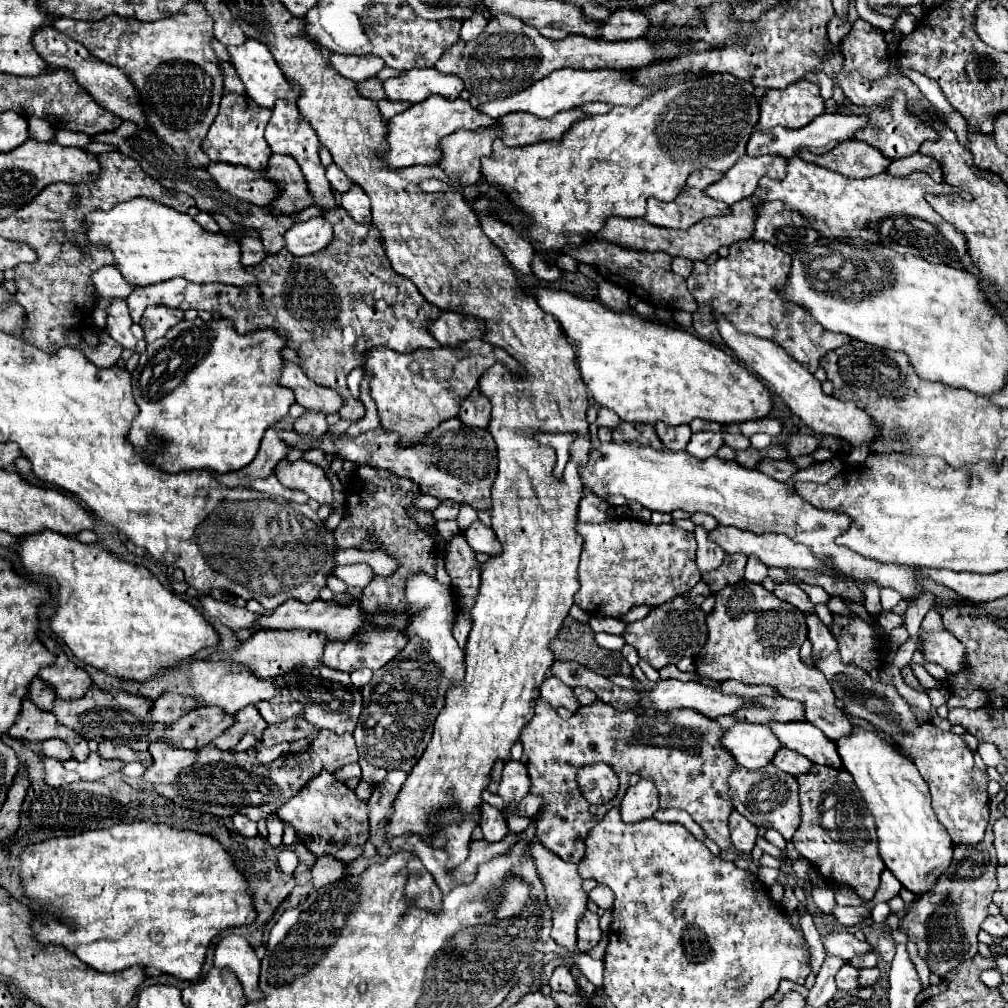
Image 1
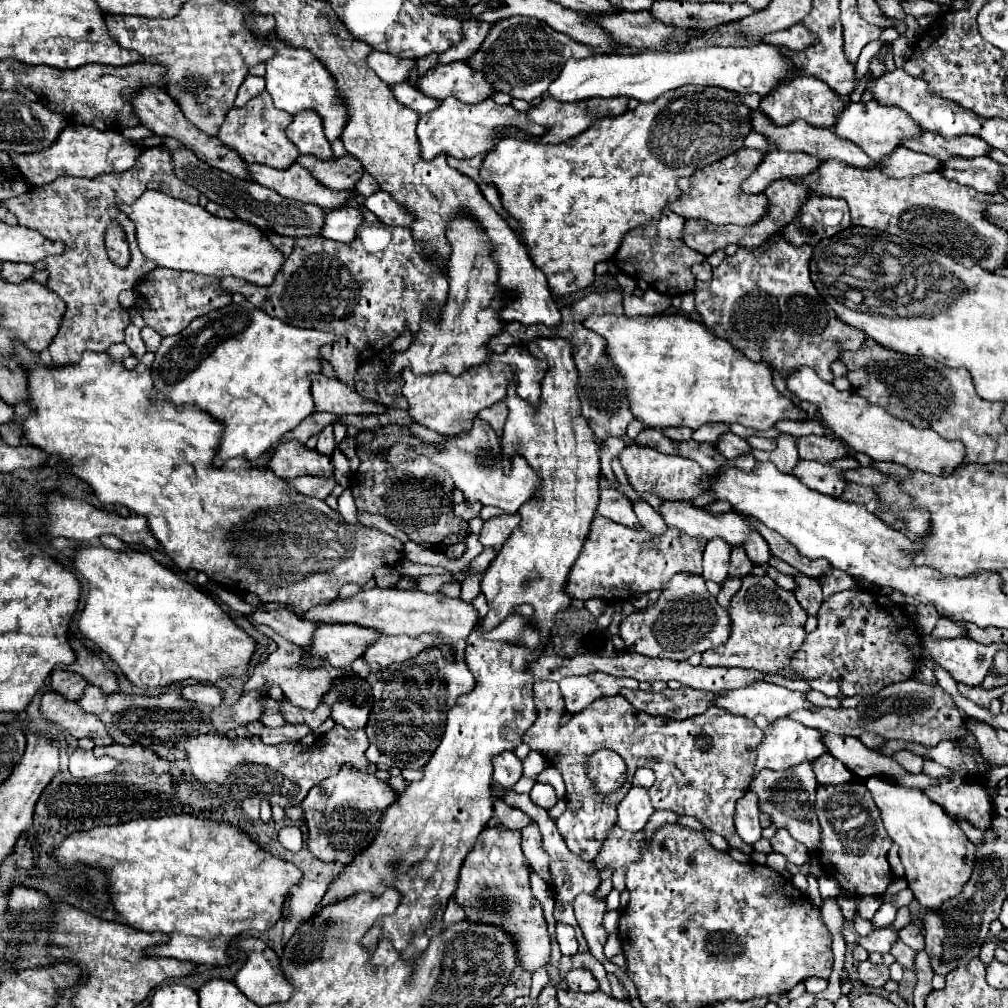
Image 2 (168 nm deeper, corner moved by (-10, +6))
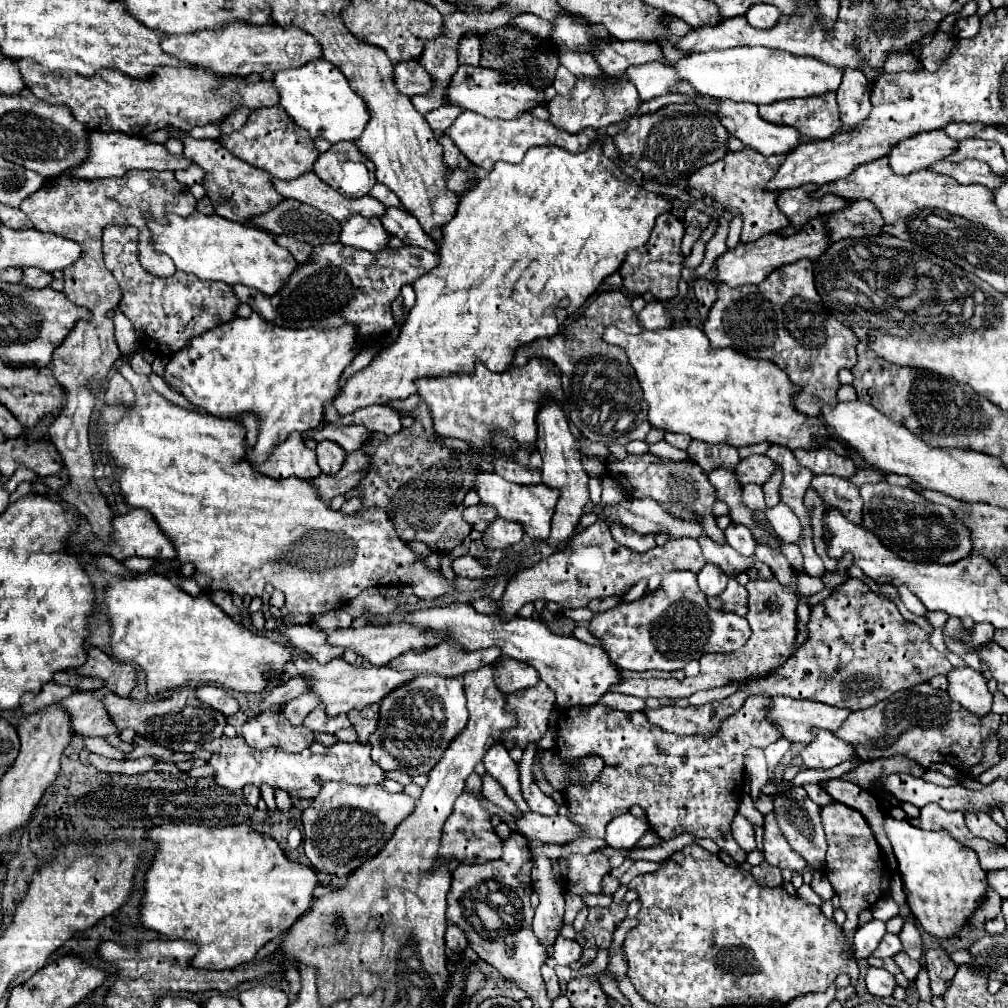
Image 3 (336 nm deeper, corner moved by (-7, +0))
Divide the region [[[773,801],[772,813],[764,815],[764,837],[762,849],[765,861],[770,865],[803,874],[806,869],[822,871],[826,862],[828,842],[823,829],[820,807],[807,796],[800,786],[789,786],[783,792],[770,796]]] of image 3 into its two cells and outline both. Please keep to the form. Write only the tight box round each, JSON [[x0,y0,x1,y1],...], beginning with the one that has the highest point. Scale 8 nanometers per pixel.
[[770,786,828,871],[762,813,809,874]]

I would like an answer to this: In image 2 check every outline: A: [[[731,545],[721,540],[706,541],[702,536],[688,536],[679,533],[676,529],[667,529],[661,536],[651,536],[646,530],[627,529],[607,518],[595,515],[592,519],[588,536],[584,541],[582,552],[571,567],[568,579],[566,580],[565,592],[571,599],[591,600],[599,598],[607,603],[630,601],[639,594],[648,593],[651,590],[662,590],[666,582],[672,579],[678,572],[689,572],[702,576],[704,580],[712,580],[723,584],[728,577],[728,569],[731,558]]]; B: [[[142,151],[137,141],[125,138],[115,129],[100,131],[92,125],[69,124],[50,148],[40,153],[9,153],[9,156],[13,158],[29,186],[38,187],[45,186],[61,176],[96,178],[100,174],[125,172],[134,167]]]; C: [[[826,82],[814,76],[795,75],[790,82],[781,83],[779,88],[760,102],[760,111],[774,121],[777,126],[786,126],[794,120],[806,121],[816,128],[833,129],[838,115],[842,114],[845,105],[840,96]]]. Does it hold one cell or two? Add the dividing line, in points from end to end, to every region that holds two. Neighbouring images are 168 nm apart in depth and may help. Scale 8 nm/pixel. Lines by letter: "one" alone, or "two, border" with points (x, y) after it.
A: two, border (707, 541), (702, 552), (701, 575)
B: one
C: one

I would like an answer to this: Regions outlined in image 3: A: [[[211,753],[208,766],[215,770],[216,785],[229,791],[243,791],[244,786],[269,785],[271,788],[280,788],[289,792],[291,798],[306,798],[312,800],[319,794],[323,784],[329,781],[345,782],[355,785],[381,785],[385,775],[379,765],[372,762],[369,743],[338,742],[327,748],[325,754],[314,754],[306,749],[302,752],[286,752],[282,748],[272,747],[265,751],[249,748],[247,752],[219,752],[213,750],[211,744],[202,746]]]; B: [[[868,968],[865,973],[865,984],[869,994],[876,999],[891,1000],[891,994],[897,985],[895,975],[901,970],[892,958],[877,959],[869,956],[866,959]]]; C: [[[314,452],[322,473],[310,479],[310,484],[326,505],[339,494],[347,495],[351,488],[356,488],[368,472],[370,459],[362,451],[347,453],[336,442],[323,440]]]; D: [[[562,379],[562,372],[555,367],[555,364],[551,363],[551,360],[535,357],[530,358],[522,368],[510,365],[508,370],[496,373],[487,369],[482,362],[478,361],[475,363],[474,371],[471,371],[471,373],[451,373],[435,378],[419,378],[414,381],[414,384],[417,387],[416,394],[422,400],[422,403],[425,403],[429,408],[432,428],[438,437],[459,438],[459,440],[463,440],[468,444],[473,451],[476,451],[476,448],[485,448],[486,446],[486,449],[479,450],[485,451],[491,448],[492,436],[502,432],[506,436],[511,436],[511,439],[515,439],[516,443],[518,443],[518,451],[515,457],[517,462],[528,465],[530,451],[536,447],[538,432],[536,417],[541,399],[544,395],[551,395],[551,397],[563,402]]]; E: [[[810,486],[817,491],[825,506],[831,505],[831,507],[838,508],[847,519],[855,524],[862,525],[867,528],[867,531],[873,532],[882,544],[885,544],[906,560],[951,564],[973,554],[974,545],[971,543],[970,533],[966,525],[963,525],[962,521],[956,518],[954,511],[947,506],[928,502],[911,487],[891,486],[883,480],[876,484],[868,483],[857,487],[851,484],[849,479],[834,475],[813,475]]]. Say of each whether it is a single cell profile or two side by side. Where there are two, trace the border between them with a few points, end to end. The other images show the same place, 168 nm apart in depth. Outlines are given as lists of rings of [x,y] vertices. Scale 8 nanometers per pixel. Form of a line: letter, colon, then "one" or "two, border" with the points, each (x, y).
A: one
B: two, border (868, 967), (882, 967), (894, 977)
C: two, border (347, 453), (341, 466), (335, 473), (322, 473)
D: one
E: two, border (860, 487), (859, 495), (863, 502), (860, 523)

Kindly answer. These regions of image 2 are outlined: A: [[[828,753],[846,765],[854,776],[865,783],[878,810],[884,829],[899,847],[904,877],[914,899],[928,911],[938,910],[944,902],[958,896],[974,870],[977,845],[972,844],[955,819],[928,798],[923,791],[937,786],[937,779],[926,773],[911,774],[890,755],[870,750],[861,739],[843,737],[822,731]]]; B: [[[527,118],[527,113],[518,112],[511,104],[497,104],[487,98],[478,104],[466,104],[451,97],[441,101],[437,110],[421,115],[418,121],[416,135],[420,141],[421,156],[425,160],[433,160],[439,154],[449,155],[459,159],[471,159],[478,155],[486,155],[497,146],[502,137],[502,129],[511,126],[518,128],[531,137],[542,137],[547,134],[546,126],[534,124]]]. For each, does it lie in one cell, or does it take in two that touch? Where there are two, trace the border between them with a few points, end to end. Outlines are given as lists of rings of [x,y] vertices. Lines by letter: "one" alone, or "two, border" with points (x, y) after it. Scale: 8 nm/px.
A: two, border (863, 781), (867, 777), (883, 776), (904, 788), (917, 788), (922, 791)
B: one

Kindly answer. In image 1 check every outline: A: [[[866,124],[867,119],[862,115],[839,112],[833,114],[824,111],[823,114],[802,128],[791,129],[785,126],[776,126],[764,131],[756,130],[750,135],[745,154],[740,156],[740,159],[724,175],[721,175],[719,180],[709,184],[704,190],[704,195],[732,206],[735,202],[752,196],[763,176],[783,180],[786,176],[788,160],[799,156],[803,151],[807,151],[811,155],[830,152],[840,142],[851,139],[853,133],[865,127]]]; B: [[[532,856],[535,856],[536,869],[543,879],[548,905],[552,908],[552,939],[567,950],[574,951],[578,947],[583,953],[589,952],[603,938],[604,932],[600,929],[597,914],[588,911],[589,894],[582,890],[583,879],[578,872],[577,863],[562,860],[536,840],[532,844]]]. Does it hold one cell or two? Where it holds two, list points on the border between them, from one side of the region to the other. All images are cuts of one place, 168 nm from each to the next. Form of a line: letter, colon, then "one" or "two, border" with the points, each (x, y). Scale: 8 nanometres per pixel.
A: two, border (745, 154), (747, 153), (752, 156), (774, 154), (787, 160)
B: two, border (587, 911), (577, 922), (577, 946)

